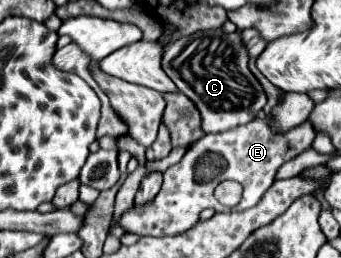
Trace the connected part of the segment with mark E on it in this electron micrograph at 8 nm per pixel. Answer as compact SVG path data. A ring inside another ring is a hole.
M251 120L247 126L239 126L235 130L207 134L189 146L179 164L165 170L163 188L155 196L155 200L147 206L131 208L129 212L125 212L119 220L119 226L139 236L173 236L195 226L199 222L201 210L205 208L213 208L215 212L247 210L255 206L273 184L279 166L309 150L313 138L315 130L311 122L303 122L303 126L297 126L295 130L289 130L287 134L279 134L279 138L275 138L271 130L267 130L267 120ZM223 180L235 180L243 186L243 198L235 208L225 208L213 196L213 190Z

